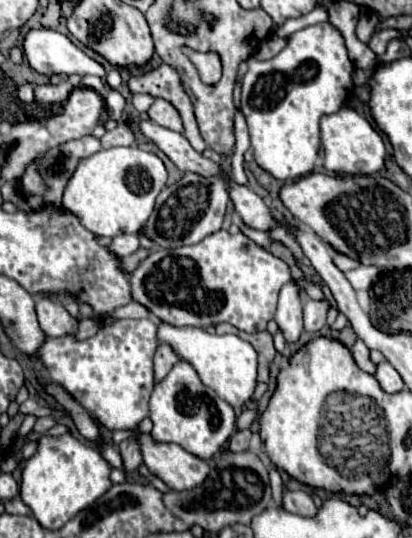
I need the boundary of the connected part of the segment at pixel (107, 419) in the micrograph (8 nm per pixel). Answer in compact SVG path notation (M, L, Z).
M117 320L111 326L101 326L101 330L89 340L75 340L75 336L63 338L47 338L43 348L39 350L39 360L45 366L49 380L61 384L67 392L71 392L95 418L109 430L133 430L147 414L149 414L149 396L153 390L153 354L157 350L155 340L157 324L155 320Z

